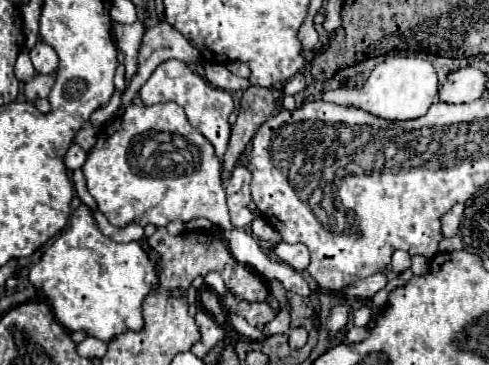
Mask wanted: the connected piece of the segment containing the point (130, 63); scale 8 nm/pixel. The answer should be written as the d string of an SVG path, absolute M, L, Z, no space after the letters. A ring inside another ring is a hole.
M141 21L133 23L133 25L121 25L121 23L113 23L113 35L115 35L115 43L117 47L125 53L125 81L131 81L133 75L137 73L137 63L139 63L139 47L141 47L141 39L145 33L145 25Z

